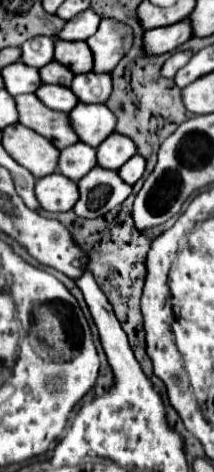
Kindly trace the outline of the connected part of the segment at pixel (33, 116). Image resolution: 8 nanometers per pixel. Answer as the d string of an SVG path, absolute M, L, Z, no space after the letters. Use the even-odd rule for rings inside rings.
M18 95L16 109L18 109L18 123L36 131L38 135L44 135L48 141L54 143L54 147L64 149L68 145L78 143L76 133L68 125L68 115L52 111L36 99L36 95Z

